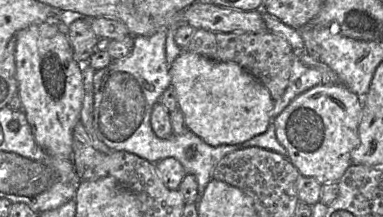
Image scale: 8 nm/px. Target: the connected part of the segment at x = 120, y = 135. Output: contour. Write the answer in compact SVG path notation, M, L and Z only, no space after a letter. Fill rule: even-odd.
M159 30L149 36L136 36L134 48L129 56L112 61L107 67L96 71L93 80L93 126L101 142L110 149L135 154L154 164L168 157L177 159L187 174L195 176L199 198L203 196L206 186L213 177L214 167L229 153L248 147L260 147L275 151L288 159L287 150L277 139L273 121L263 134L236 145L210 146L191 130L183 135L173 133L168 139L158 138L151 127L150 117L154 105L160 101L163 92L171 85L165 50L166 38L166 30ZM189 148L196 150L193 159L186 157Z

